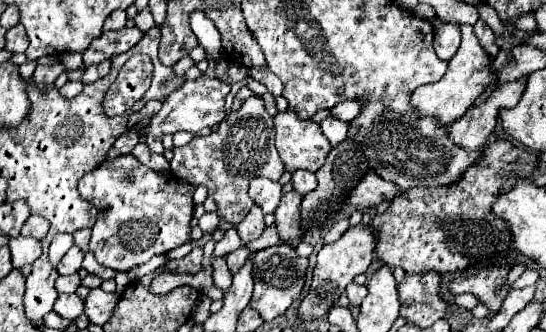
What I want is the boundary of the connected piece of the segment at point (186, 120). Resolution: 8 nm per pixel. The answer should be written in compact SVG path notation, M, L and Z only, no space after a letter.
M199 76L197 80L187 80L179 90L175 90L165 102L163 108L153 114L151 122L145 126L145 138L147 138L147 146L157 152L163 154L165 148L162 138L165 134L175 134L175 132L191 132L197 134L203 128L213 128L217 126L221 120L225 120L227 112L225 112L225 98L231 92L231 86L227 82L221 82L217 78L209 78L209 76Z

